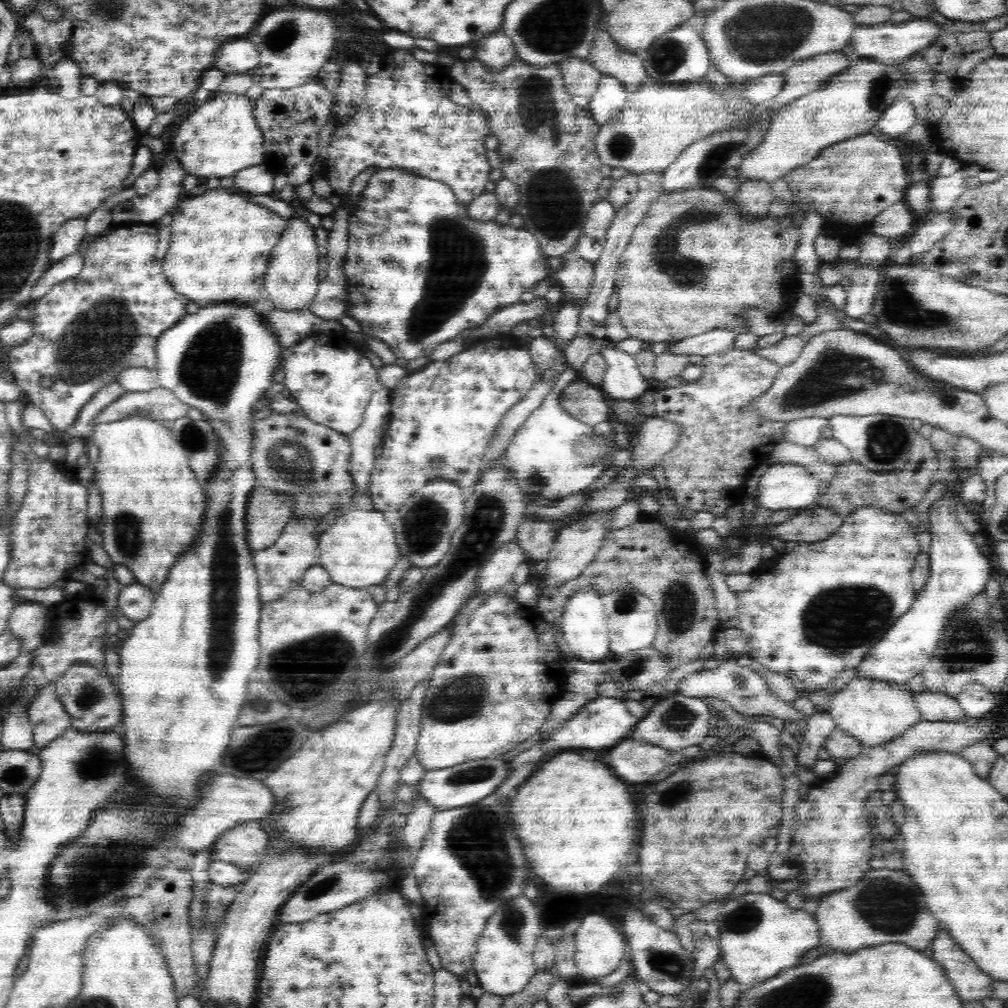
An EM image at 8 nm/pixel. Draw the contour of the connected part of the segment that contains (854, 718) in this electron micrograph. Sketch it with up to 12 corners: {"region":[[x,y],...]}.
{"region":[[854,677],[827,710],[870,748],[922,721],[905,684]]}

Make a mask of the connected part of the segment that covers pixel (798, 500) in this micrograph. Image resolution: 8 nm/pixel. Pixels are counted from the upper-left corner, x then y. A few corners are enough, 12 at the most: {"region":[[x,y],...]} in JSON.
{"region":[[794,463],[769,465],[756,504],[778,512],[815,506],[820,480]]}

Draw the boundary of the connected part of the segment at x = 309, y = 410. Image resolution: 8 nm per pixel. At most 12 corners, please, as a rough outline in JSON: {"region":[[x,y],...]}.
{"region":[[306,337],[283,348],[282,387],[310,420],[360,426],[383,387],[365,351]]}

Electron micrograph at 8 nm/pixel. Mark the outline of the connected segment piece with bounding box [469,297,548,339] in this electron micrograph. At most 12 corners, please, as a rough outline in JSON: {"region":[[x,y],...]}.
{"region":[[544,297],[514,303],[490,314],[471,338],[502,336],[520,322],[540,319]]}

